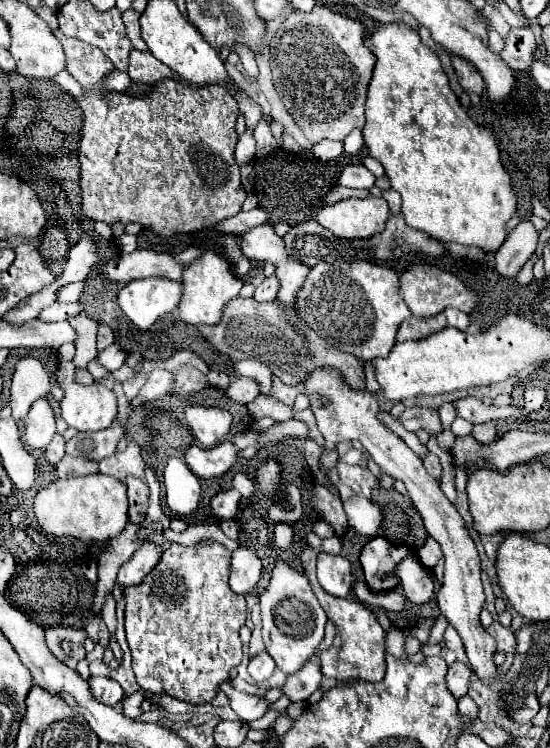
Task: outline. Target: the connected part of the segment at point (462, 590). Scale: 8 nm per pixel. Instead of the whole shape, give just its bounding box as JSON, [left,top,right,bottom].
[305,368,495,682]

